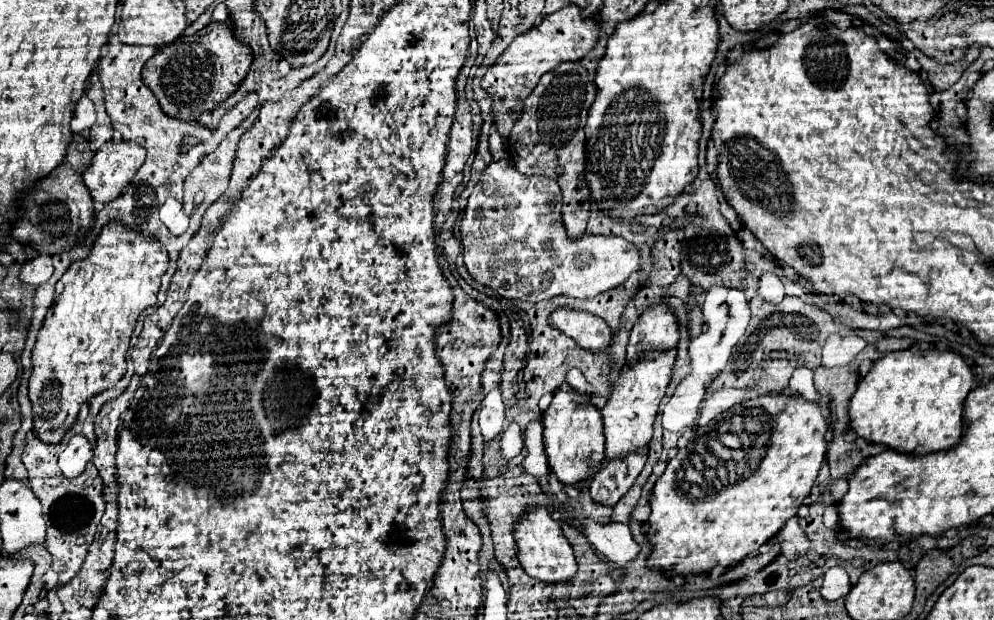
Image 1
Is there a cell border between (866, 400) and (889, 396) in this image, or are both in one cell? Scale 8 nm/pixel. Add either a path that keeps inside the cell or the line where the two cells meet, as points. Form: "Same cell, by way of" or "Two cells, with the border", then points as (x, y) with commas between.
Same cell, by way of (877, 399)

